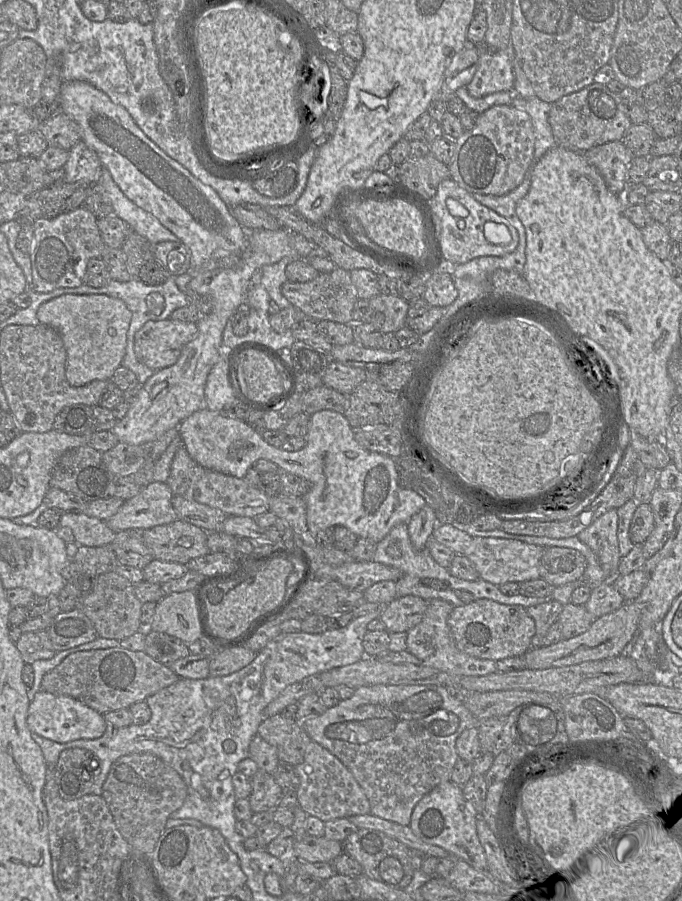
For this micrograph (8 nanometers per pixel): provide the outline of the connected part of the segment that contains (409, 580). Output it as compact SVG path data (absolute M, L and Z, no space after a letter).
M401 523L394 526L389 533L377 543L373 561L395 567L401 572L401 577L396 583L396 598L406 595L418 596L424 600L441 599L449 602L454 607L464 606L457 597L457 590L465 590L471 593L475 599L490 599L500 604L518 605L527 609L530 606L552 600L551 596L527 597L521 594L507 596L503 594L497 585L478 578L475 581L467 581L450 574L447 568L440 566L431 556L425 547L421 551L416 551L410 542L408 525Z

